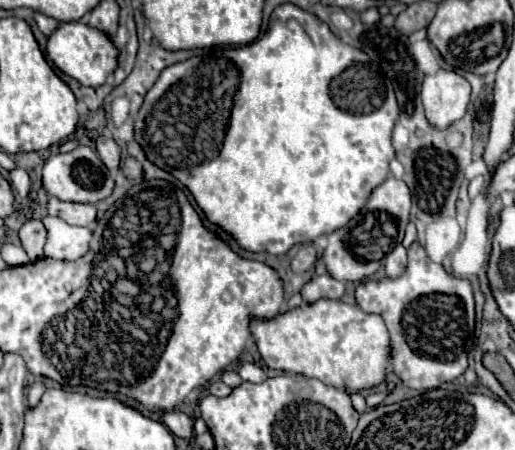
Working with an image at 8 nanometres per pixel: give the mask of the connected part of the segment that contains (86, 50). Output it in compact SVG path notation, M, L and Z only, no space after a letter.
M62 22L60 28L48 38L46 52L64 74L80 80L80 84L88 84L94 88L102 86L106 78L116 70L120 54L108 32L92 28L84 22Z

